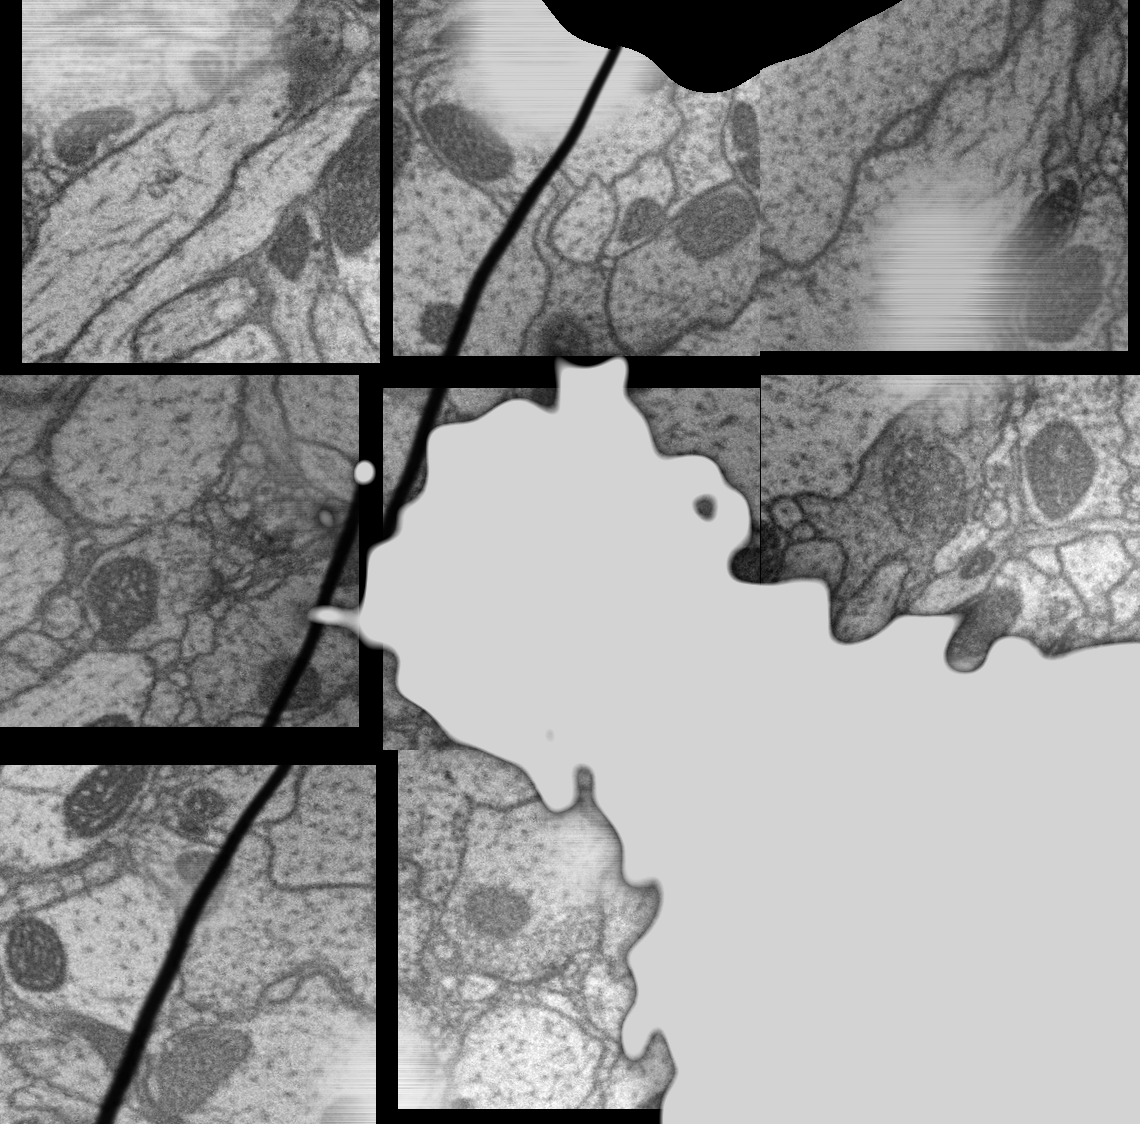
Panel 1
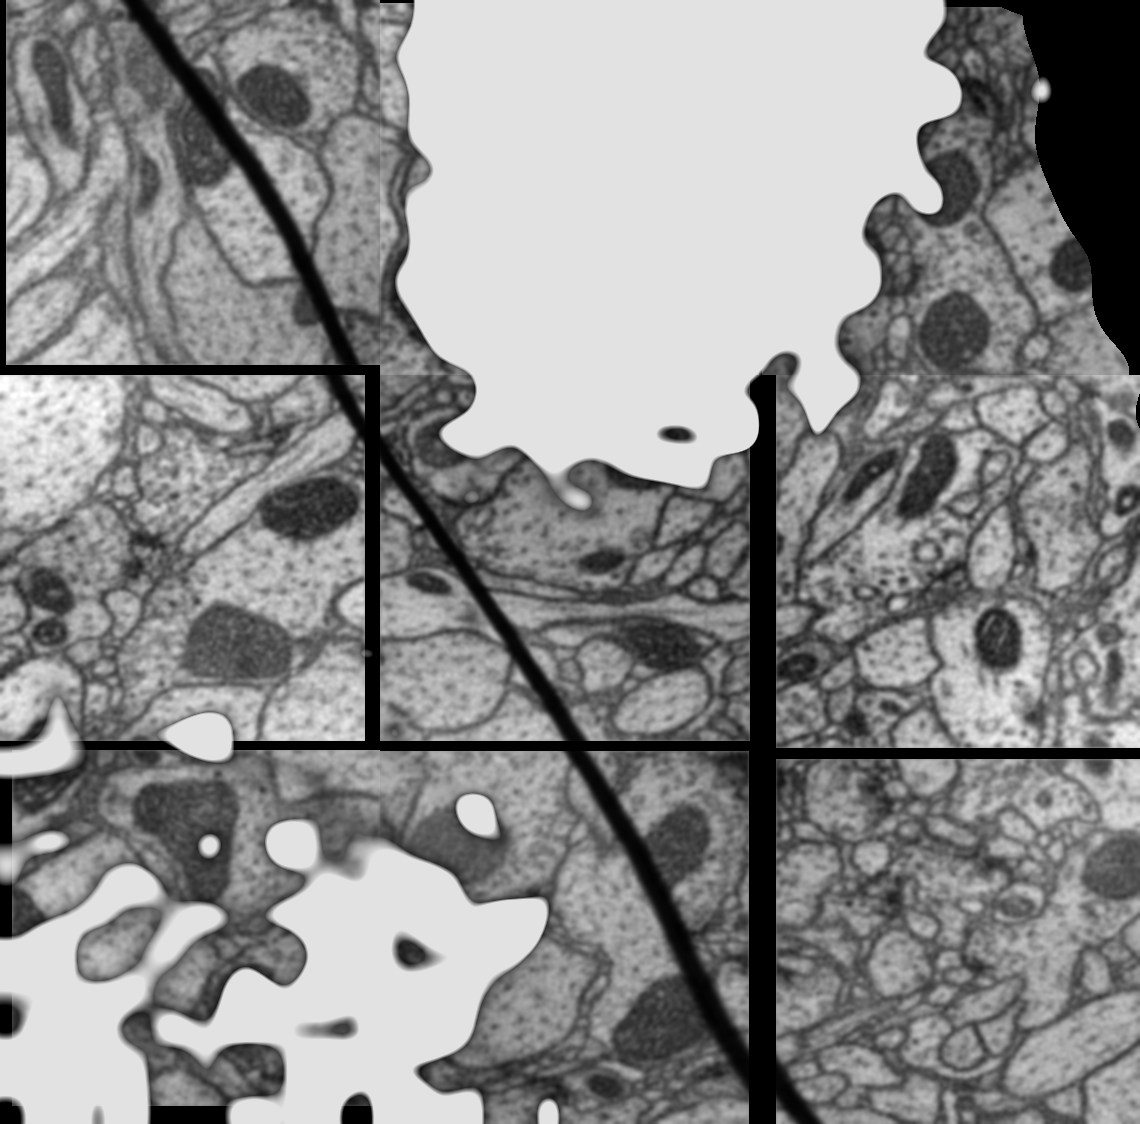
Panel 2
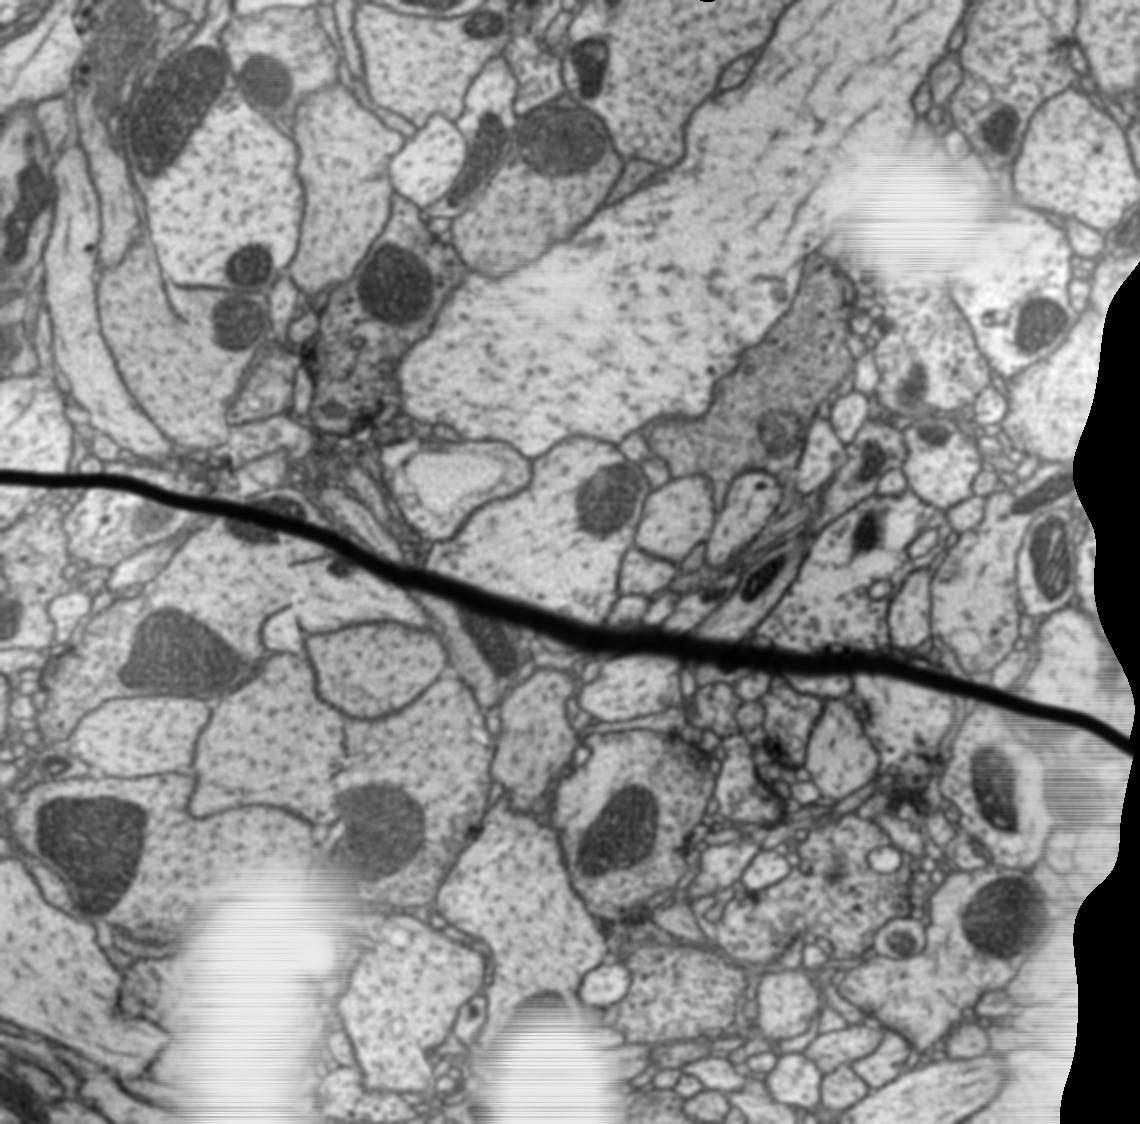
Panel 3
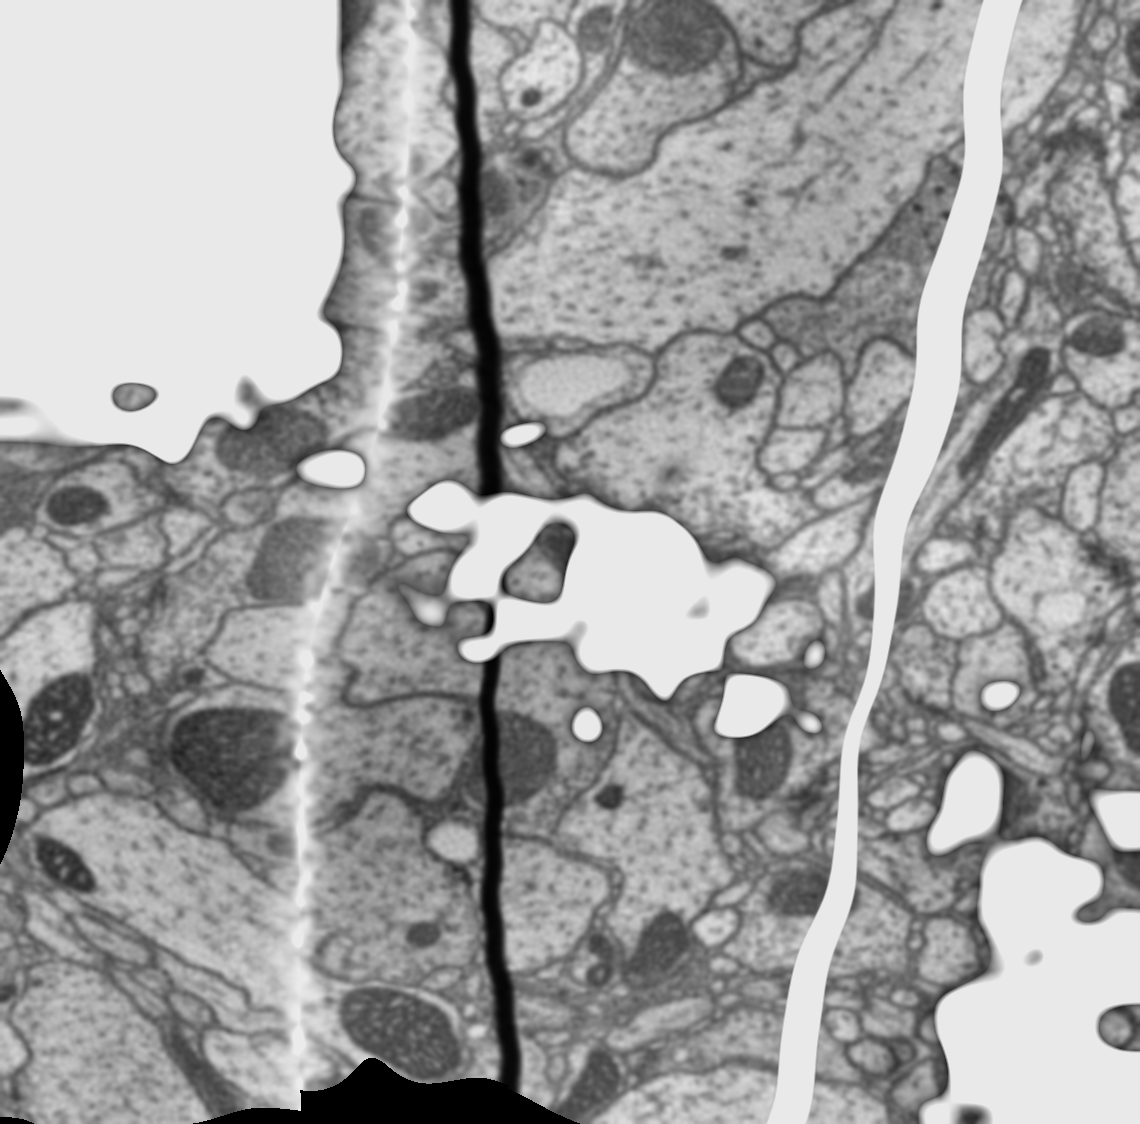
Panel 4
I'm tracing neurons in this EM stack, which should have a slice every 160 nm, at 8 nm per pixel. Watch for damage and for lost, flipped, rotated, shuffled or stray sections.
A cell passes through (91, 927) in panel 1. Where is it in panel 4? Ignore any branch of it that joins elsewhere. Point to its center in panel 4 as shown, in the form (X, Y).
(186, 892)

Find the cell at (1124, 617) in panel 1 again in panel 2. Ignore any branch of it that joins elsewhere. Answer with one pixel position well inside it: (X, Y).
(1048, 444)

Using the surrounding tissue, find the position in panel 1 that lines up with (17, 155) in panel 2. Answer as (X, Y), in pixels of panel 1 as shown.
(164, 173)

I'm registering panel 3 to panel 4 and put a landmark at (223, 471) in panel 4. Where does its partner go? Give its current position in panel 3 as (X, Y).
(98, 555)

